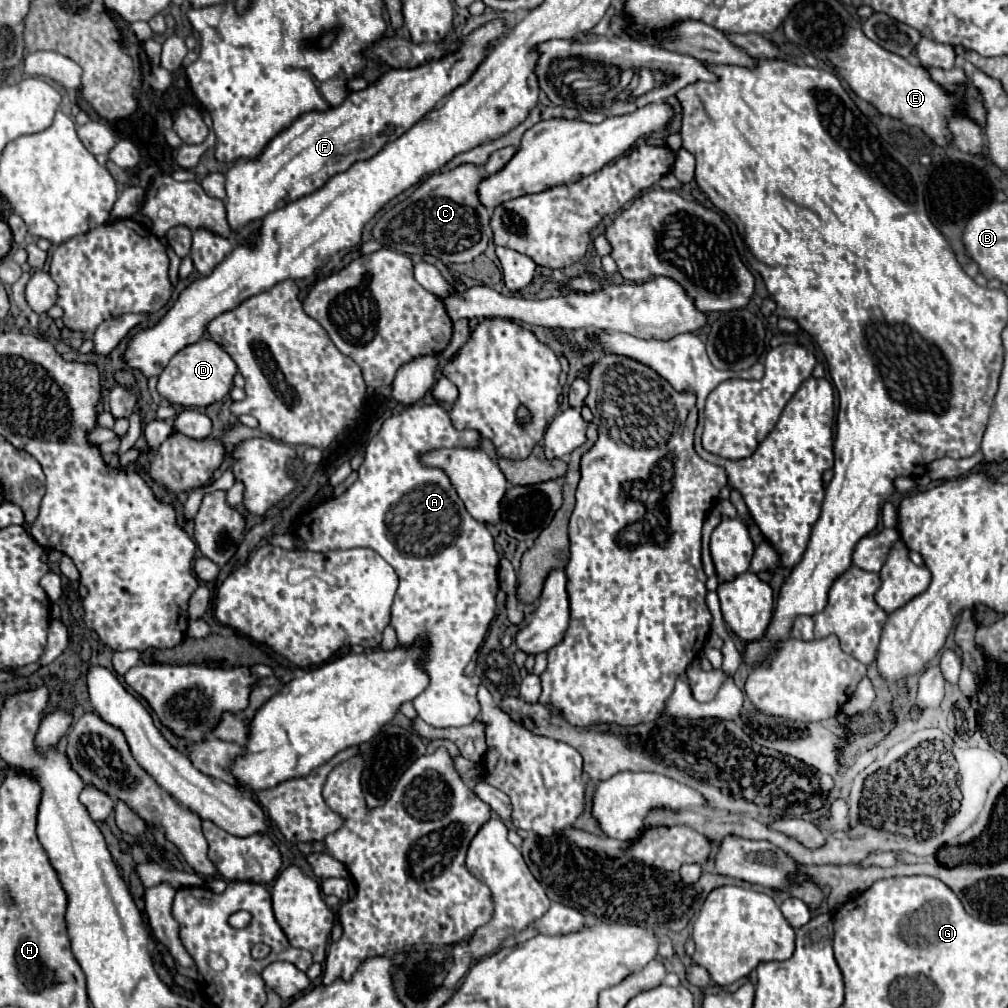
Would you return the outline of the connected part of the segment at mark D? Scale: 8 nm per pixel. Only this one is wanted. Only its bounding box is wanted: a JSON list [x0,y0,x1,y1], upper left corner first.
[158,339,238,407]

